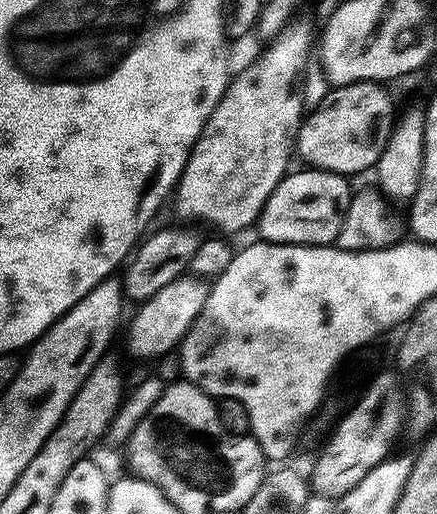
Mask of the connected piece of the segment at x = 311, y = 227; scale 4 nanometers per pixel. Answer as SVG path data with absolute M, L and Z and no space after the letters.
M302 167L299 173L294 172L287 172L262 208L262 216L256 222L261 240L272 241L275 245L329 245L337 242L338 232L352 196L352 188L346 182L349 180L341 173L330 173L326 169Z

